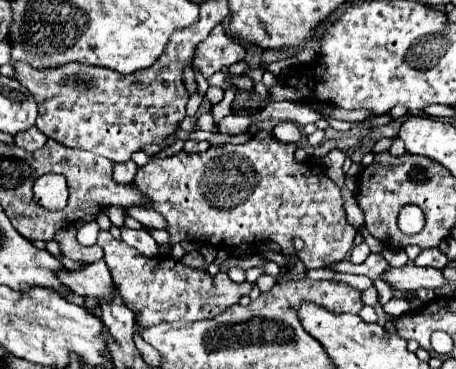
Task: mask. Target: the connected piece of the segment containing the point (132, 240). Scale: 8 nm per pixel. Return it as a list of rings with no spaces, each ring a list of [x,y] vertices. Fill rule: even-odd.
[[[122,227],[122,241],[126,241],[130,247],[138,249],[146,257],[156,257],[158,255],[156,241],[144,229],[128,229],[128,227]]]

